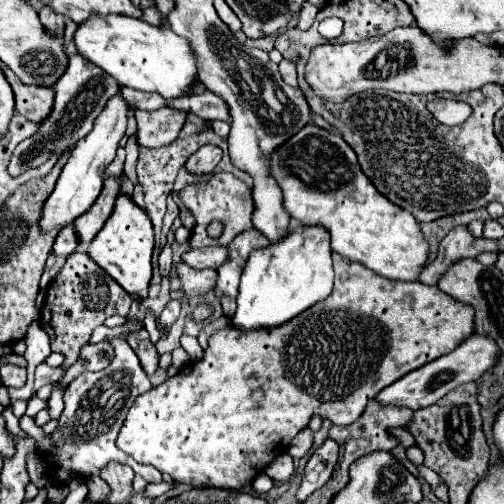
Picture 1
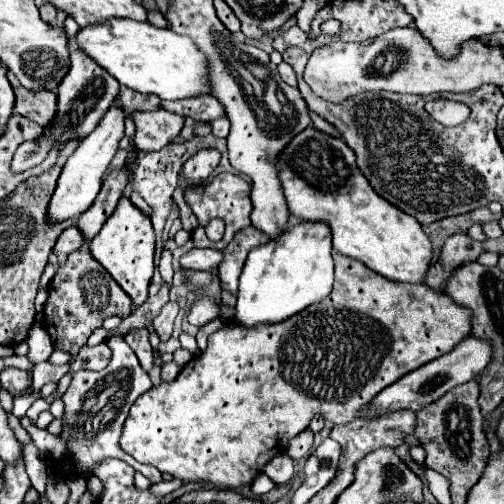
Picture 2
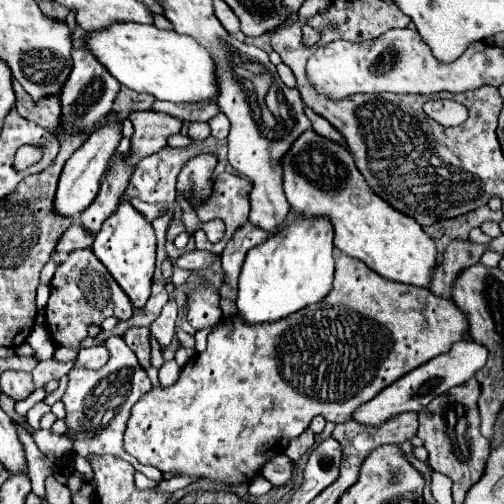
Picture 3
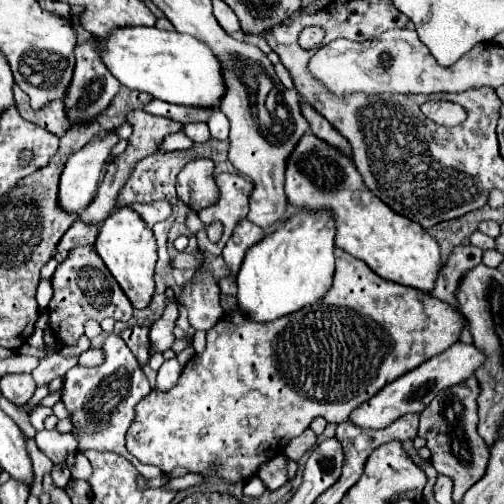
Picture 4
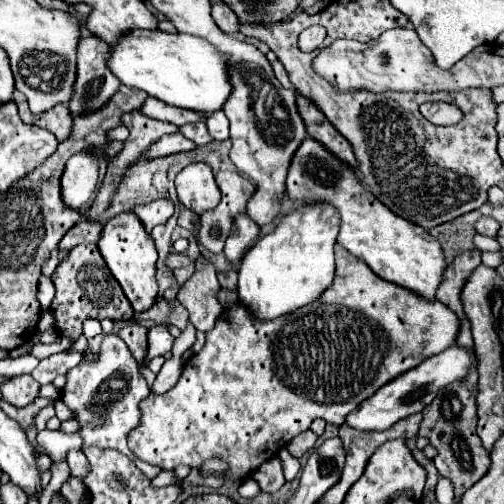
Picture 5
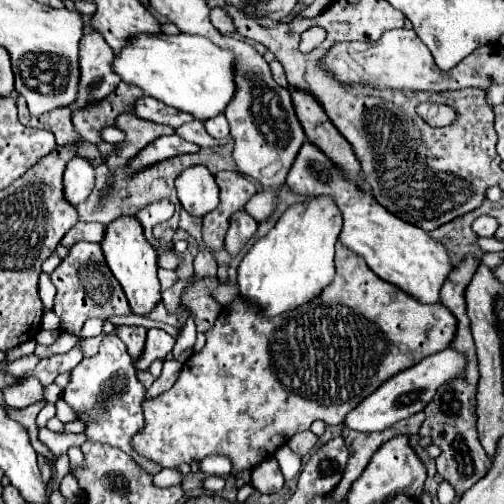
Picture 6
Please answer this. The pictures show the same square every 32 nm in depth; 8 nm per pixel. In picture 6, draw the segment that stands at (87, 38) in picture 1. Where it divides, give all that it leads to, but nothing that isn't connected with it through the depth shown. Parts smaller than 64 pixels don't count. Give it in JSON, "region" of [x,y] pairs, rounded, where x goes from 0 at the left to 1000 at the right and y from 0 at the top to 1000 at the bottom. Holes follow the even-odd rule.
{"region":[[[278,67],[250,79],[246,95],[226,111],[222,139],[246,167],[274,171],[290,190],[302,190],[341,214],[377,222],[393,238],[413,238],[444,222],[448,206],[468,183],[464,167],[464,111],[433,95],[405,71],[381,67]]]}

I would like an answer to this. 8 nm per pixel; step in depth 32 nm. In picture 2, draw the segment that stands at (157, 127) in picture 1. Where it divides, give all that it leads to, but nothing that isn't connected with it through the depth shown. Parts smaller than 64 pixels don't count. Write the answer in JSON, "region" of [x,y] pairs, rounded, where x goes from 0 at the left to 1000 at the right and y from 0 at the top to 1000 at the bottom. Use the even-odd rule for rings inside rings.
{"region":[[[333,218],[306,222],[266,222],[270,266],[262,274],[270,298],[317,298],[333,290],[361,258],[365,230]]]}

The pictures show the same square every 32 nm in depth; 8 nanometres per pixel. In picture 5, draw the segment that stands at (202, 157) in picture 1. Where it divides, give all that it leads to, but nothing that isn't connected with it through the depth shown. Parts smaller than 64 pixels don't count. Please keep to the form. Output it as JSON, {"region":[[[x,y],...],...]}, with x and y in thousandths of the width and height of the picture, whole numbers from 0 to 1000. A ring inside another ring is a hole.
{"region":[[[381,321],[349,349],[353,397],[385,425],[401,425],[437,401],[437,377],[425,361],[421,329],[409,321]]]}

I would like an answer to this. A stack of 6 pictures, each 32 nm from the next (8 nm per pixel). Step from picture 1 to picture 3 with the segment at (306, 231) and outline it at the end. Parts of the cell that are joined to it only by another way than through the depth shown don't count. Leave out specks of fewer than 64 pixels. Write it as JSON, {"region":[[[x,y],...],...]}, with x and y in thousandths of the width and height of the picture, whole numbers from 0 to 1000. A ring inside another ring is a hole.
{"region":[[[591,433],[575,448],[540,464],[524,484],[500,492],[472,552],[472,631],[488,643],[548,639],[611,603],[643,595],[659,575],[663,552],[659,468],[663,460],[651,437]]]}

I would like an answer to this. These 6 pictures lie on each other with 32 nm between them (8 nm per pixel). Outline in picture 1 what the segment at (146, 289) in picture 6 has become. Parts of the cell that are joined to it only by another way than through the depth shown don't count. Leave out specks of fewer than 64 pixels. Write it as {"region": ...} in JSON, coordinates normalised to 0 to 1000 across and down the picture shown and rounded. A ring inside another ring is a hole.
{"region":[[[242,381],[230,393],[218,433],[198,456],[198,468],[190,468],[190,476],[175,488],[171,500],[262,591],[286,595],[294,587],[294,560],[302,548],[302,492],[306,492],[306,460],[302,460],[302,440],[290,417],[282,417],[254,385]]]}

